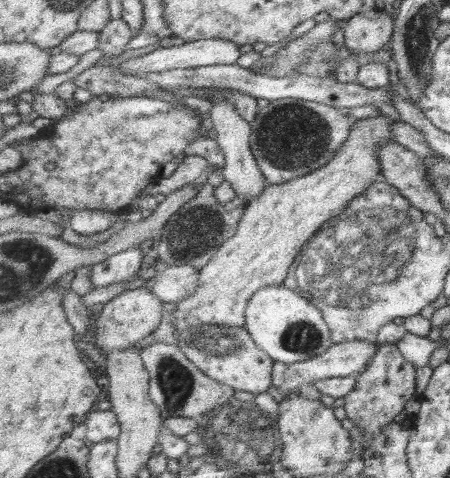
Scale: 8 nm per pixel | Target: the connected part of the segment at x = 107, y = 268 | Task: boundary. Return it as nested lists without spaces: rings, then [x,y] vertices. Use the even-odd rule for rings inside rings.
[[[138,248],[130,249],[92,265],[89,283],[93,288],[120,283],[137,274],[141,266],[143,266],[143,252]]]

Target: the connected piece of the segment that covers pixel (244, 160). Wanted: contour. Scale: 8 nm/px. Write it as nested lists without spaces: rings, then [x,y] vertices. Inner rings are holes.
[[[214,102],[210,110],[209,125],[217,132],[217,144],[223,150],[225,156],[225,167],[222,170],[224,179],[233,186],[237,195],[245,196],[246,203],[261,196],[270,185],[267,178],[259,169],[259,164],[253,155],[250,146],[250,137],[252,134],[251,124],[244,120],[235,106],[231,102]]]

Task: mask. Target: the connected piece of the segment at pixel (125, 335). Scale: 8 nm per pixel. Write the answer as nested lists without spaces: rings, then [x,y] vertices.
[[[144,286],[123,291],[104,305],[99,316],[95,318],[90,340],[94,346],[102,348],[104,354],[111,349],[128,349],[157,330],[165,313],[163,302],[164,300],[161,300],[151,288],[147,289]]]

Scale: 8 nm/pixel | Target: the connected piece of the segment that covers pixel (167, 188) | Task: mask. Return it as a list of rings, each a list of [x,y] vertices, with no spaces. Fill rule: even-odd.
[[[187,155],[187,158],[169,178],[161,178],[158,181],[159,194],[167,196],[183,186],[195,183],[210,169],[211,164],[207,159],[201,156]]]

